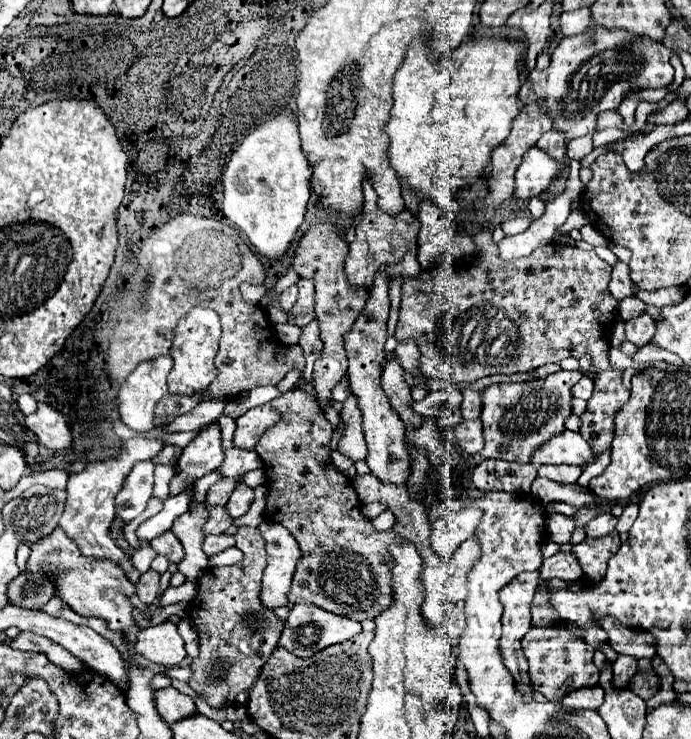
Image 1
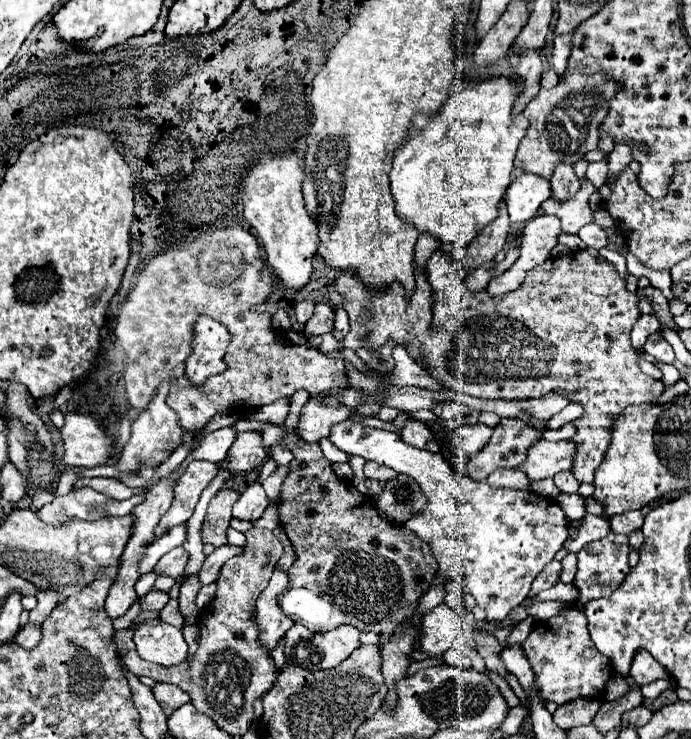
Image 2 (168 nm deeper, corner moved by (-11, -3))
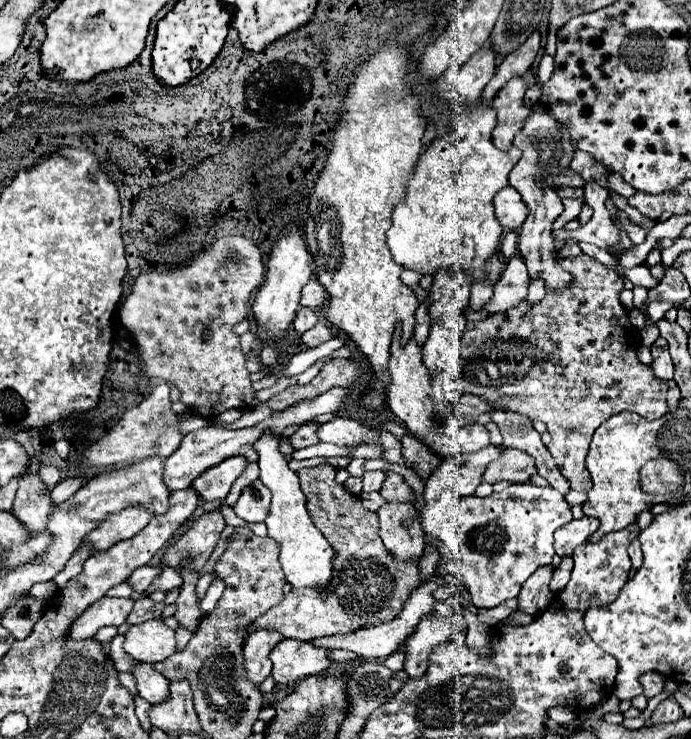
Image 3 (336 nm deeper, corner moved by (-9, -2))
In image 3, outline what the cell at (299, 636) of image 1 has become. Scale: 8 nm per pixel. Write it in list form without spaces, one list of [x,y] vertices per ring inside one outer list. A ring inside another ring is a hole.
[[[283,639],[283,643],[277,643],[277,647],[271,651],[273,661],[273,679],[275,683],[283,685],[295,685],[299,679],[317,675],[333,665],[329,659],[331,649],[317,647],[309,641],[295,641],[295,639]]]

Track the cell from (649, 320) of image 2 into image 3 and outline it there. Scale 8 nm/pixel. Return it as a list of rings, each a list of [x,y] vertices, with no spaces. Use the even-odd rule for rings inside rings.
[[[651,303],[651,305],[647,307],[647,315],[649,315],[651,321],[657,323],[673,306],[673,303]]]

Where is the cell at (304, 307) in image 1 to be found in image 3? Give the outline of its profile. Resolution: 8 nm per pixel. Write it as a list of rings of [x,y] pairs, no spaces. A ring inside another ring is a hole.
[[[317,321],[317,325],[313,329],[305,331],[305,335],[301,335],[301,341],[309,347],[317,347],[331,337],[333,337],[333,329],[325,321]]]

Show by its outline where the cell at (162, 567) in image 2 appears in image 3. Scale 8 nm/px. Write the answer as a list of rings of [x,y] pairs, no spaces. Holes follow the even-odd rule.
[[[145,565],[145,567],[139,567],[139,569],[129,577],[129,583],[133,585],[135,591],[145,591],[145,589],[149,589],[149,585],[159,577],[159,573],[161,573],[161,567]]]

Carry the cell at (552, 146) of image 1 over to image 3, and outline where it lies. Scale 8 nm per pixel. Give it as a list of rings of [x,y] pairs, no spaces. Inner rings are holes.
[[[517,253],[507,261],[507,267],[501,279],[495,283],[495,291],[489,303],[483,305],[483,311],[501,313],[509,307],[515,307],[523,297],[527,297],[527,287],[529,271],[525,271],[525,261],[521,259],[521,253]]]

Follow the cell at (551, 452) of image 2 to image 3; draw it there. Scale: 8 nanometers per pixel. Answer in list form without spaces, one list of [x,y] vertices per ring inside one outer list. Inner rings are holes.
[[[509,451],[489,463],[483,479],[487,483],[497,483],[497,481],[511,481],[511,483],[525,483],[533,475],[537,475],[537,467],[533,463],[531,455],[525,455],[525,451]]]

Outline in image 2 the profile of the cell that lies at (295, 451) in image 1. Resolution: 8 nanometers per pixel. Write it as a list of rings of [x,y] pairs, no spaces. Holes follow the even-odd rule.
[[[287,432],[283,444],[295,454],[295,460],[291,462],[291,472],[287,476],[287,480],[283,482],[283,488],[281,488],[281,496],[283,496],[283,504],[279,506],[279,518],[281,518],[281,526],[283,530],[287,532],[287,536],[293,540],[293,546],[295,546],[295,552],[297,552],[297,560],[295,564],[289,568],[289,586],[287,590],[279,596],[279,608],[297,624],[303,624],[305,628],[309,628],[311,632],[329,632],[333,628],[337,628],[339,624],[349,624],[349,626],[355,626],[357,630],[365,632],[365,630],[371,630],[375,634],[393,634],[395,628],[399,628],[405,620],[409,620],[417,608],[417,600],[419,596],[423,596],[423,592],[427,592],[427,588],[431,586],[433,582],[433,576],[437,572],[437,560],[433,558],[431,554],[431,548],[429,544],[425,544],[423,540],[419,540],[411,530],[407,528],[399,528],[397,524],[387,524],[385,520],[379,520],[377,512],[373,506],[369,506],[369,498],[359,494],[351,482],[347,480],[341,480],[335,476],[335,472],[331,470],[331,462],[323,456],[319,444],[305,444],[303,440],[299,440],[297,434],[293,432]]]

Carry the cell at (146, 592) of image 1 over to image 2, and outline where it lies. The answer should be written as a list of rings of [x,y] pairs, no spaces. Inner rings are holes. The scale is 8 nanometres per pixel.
[[[151,590],[147,596],[141,598],[141,610],[143,612],[153,612],[153,610],[163,610],[165,604],[169,602],[169,594],[163,594],[163,592],[157,592],[157,590]]]

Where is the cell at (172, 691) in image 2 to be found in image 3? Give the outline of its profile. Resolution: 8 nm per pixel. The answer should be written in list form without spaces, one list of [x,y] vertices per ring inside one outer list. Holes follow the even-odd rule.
[[[141,663],[133,669],[133,677],[137,679],[137,689],[143,699],[147,699],[151,705],[163,703],[169,699],[169,681],[157,673],[149,663]]]

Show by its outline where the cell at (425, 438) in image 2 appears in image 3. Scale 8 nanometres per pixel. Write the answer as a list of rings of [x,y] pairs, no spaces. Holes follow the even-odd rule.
[[[411,433],[403,435],[401,443],[403,443],[403,455],[405,455],[405,459],[415,465],[415,471],[417,471],[417,475],[421,479],[427,479],[431,475],[431,471],[443,461],[437,453],[433,453],[425,443],[421,443]]]

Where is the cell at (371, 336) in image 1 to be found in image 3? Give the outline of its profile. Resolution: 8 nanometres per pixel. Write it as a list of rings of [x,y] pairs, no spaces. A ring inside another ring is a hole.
[[[387,503],[377,511],[379,535],[395,559],[421,557],[425,537],[413,503]]]

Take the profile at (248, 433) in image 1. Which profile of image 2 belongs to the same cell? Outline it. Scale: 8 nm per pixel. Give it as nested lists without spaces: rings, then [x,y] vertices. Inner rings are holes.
[[[239,432],[235,444],[227,452],[225,460],[217,464],[219,470],[227,468],[231,478],[237,474],[249,474],[267,458],[261,436],[257,432]]]

